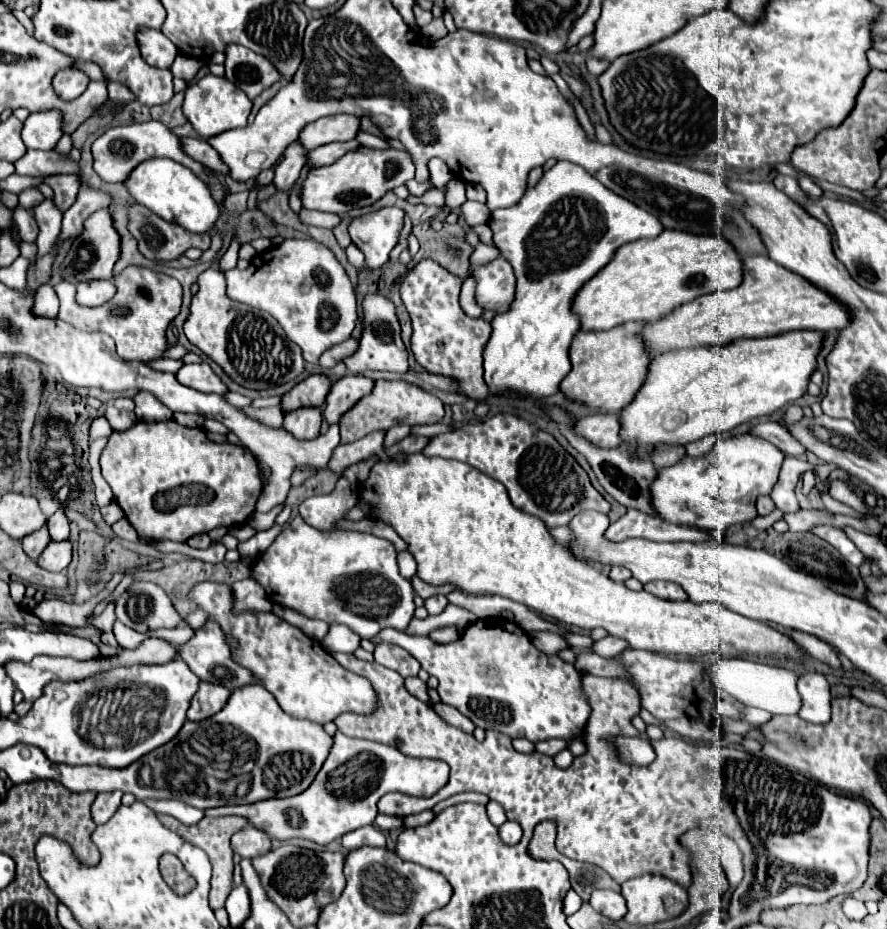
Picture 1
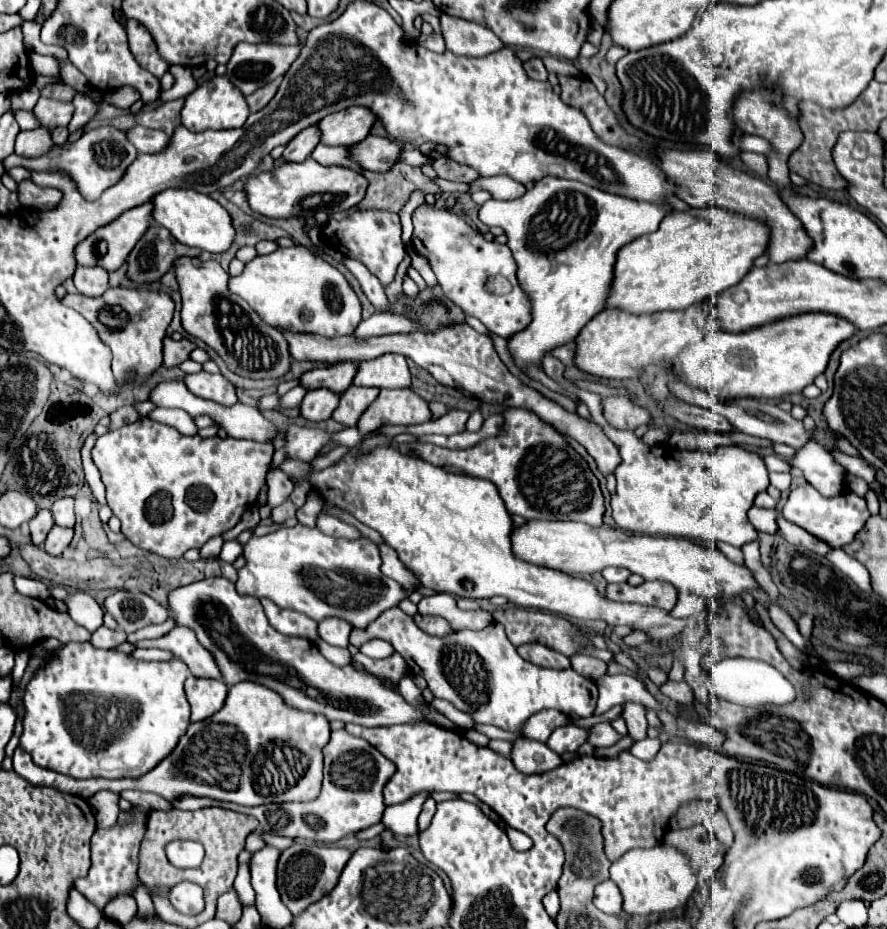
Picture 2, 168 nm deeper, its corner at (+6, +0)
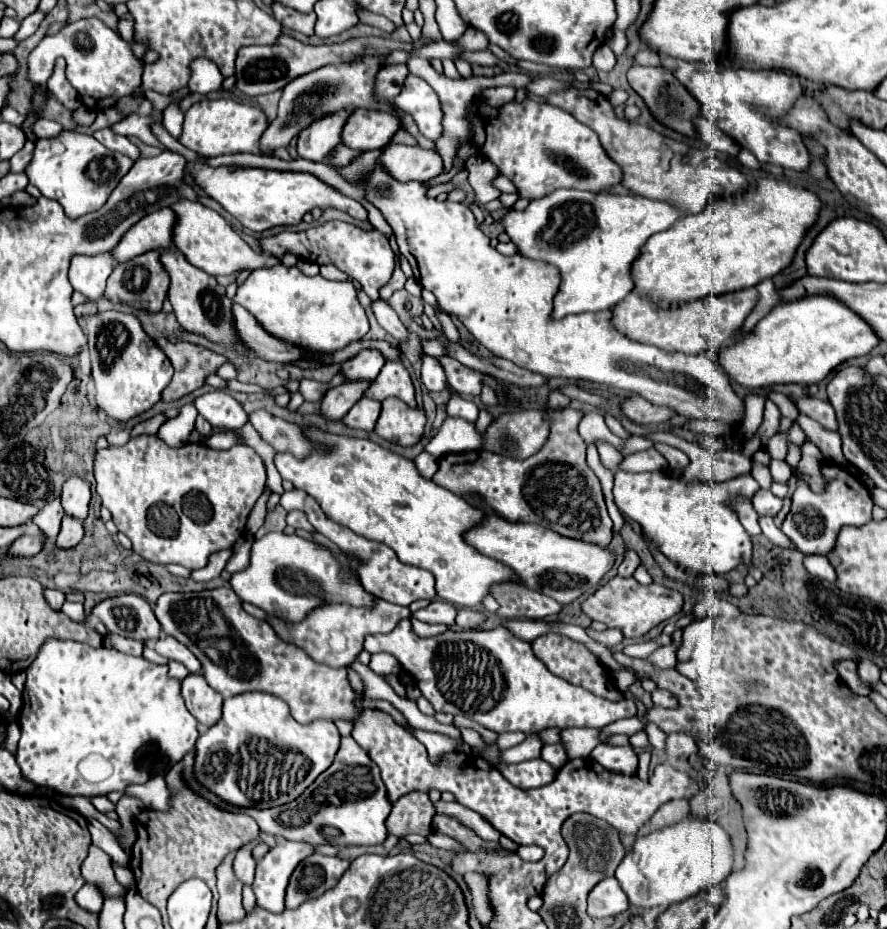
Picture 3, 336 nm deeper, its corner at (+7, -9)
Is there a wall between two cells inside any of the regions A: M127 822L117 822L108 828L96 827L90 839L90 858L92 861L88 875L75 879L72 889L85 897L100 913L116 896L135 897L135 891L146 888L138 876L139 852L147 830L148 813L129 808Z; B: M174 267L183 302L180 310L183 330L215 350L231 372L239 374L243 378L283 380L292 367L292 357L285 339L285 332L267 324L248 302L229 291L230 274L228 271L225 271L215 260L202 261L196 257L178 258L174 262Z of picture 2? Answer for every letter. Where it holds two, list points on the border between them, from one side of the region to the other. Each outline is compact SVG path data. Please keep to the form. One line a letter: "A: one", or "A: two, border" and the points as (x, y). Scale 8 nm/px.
A: one
B: one

